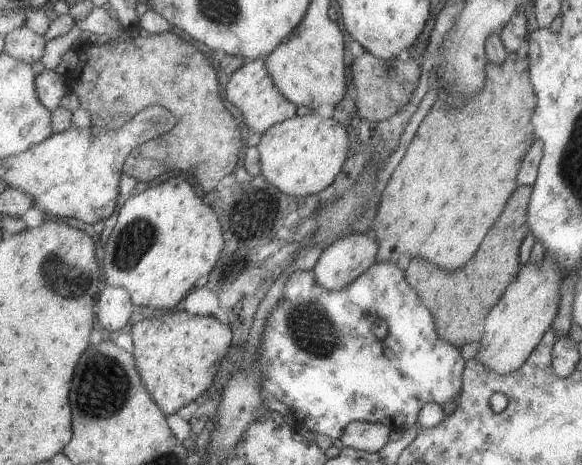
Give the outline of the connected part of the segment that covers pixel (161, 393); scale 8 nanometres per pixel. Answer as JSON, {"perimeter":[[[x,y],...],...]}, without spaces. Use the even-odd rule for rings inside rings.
{"perimeter":[[[186,310],[167,312],[166,315],[159,316],[149,315],[133,325],[132,333],[135,339],[133,354],[137,359],[138,369],[141,371],[148,391],[167,416],[191,404],[196,397],[206,395],[215,384],[222,362],[227,358],[234,341],[230,325],[224,323],[220,317],[194,315]]]}

